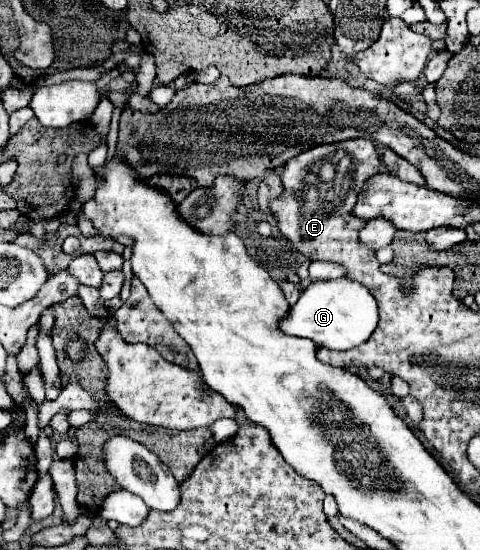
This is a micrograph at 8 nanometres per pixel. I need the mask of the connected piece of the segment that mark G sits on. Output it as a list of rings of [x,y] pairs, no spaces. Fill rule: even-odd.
[[[348,277],[330,281],[312,281],[300,295],[300,299],[290,307],[288,315],[278,321],[280,331],[296,337],[312,339],[316,345],[326,349],[346,351],[362,345],[370,333],[376,329],[378,309],[376,299],[370,291]]]

